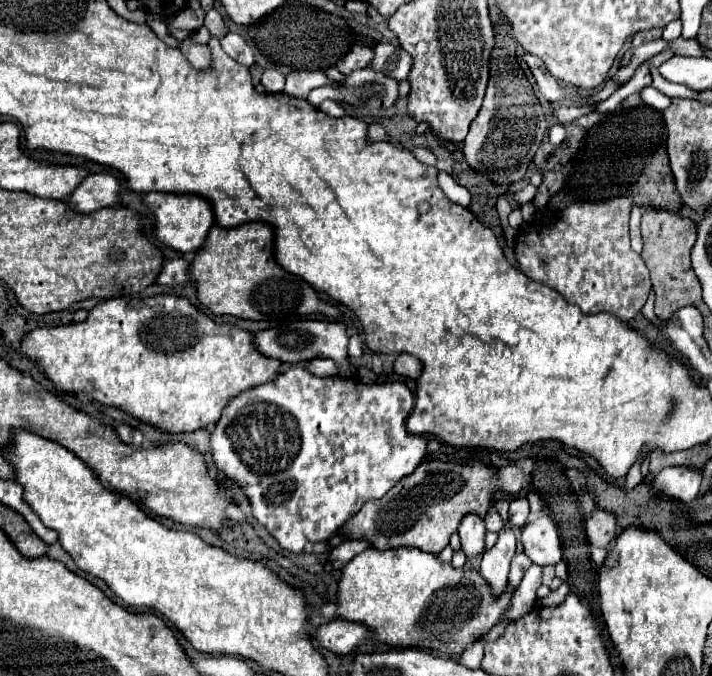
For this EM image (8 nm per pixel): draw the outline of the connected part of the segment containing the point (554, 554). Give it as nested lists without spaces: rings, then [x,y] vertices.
[[[540,515],[522,529],[522,547],[532,563],[546,567],[556,565],[562,559],[560,535],[554,521],[548,515]]]

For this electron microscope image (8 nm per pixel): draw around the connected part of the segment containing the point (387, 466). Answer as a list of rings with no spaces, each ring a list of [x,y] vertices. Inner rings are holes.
[[[290,365],[286,371],[278,373],[274,381],[262,383],[254,389],[246,389],[224,407],[220,421],[216,423],[214,431],[210,433],[210,453],[216,463],[216,469],[222,471],[230,481],[238,483],[246,495],[246,499],[252,505],[252,515],[260,525],[266,527],[266,531],[280,543],[282,549],[300,553],[306,543],[316,541],[328,541],[342,523],[346,523],[350,517],[354,517],[362,505],[370,499],[380,499],[386,495],[402,477],[410,475],[426,455],[426,443],[428,439],[422,435],[408,433],[406,419],[414,407],[414,395],[404,383],[384,383],[384,385],[364,385],[358,379],[344,379],[344,377],[314,377],[310,375],[302,365]]]

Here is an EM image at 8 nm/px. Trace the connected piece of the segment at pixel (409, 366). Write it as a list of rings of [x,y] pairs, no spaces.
[[[408,353],[398,355],[396,361],[394,361],[394,373],[398,373],[398,375],[404,375],[404,377],[410,377],[410,379],[416,379],[416,377],[420,375],[420,371],[422,371],[420,361],[418,361],[416,357],[408,355]]]

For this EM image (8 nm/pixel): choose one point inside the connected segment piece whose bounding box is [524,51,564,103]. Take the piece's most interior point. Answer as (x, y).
(546, 83)

